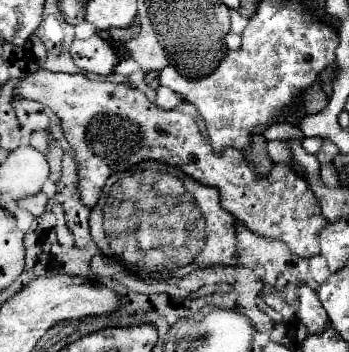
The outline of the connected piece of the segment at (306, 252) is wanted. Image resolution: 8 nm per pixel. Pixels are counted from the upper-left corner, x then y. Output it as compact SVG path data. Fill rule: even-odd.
M37 70L19 82L17 96L49 106L61 120L63 136L75 152L77 176L79 176L77 188L81 202L87 208L93 208L97 204L101 188L111 174L123 172L143 160L159 160L169 166L181 168L197 182L215 186L221 192L221 206L225 206L225 210L229 210L237 218L237 222L241 222L251 232L285 242L289 250L301 258L313 258L319 254L319 234L327 226L327 220L323 222L321 208L317 206L317 198L313 198L313 192L309 190L307 182L289 164L275 164L269 176L261 176L237 148L223 148L221 154L215 152L211 148L209 138L199 132L193 116L183 114L179 110L171 112L161 110L151 100L147 100L143 92L127 88L125 84L89 80L83 74L55 74L49 70Z

